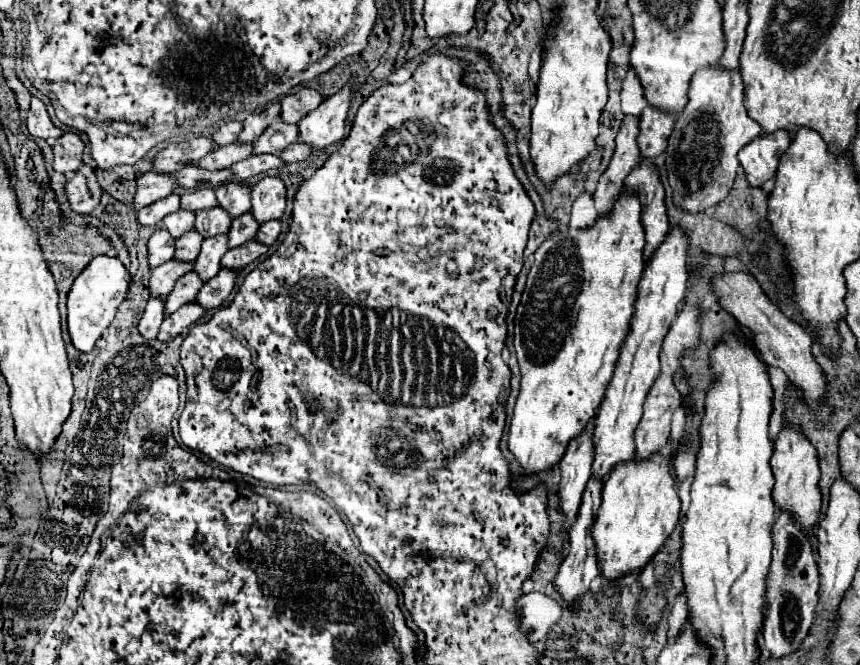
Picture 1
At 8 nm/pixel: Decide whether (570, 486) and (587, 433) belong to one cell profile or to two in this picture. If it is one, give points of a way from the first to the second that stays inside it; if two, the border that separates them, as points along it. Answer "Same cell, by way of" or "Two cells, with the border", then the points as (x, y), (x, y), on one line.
Same cell, by way of (578, 482)

